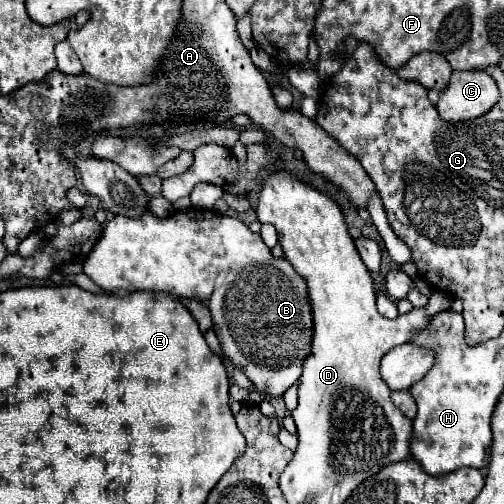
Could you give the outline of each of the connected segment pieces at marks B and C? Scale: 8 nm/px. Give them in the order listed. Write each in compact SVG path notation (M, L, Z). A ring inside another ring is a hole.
M190 207L190 209L184 209L184 211L174 211L170 217L156 217L152 213L144 215L144 219L128 219L128 217L120 217L120 215L114 215L110 221L104 223L104 231L100 235L100 239L96 241L96 247L90 251L90 255L86 257L84 261L84 273L98 285L102 287L104 291L110 291L110 293L118 293L118 291L154 291L154 293L168 293L172 297L190 297L190 299L200 299L212 313L212 319L214 319L214 331L220 339L220 345L222 345L222 353L224 353L224 359L232 365L232 367L238 367L246 373L246 377L254 383L254 387L270 397L282 397L284 391L292 385L298 383L300 375L302 375L302 367L304 367L304 361L306 357L310 355L312 351L312 331L314 331L314 319L312 319L312 305L310 305L310 297L308 297L308 287L306 287L306 281L304 277L300 277L294 267L290 265L288 259L280 257L276 259L272 255L272 251L264 245L262 237L258 233L252 233L240 219L236 217L228 217L228 215L222 215L222 213L216 213L216 211L200 211L196 207Z
M454 71L436 109L444 121L468 121L490 111L498 97L498 87L488 73Z

